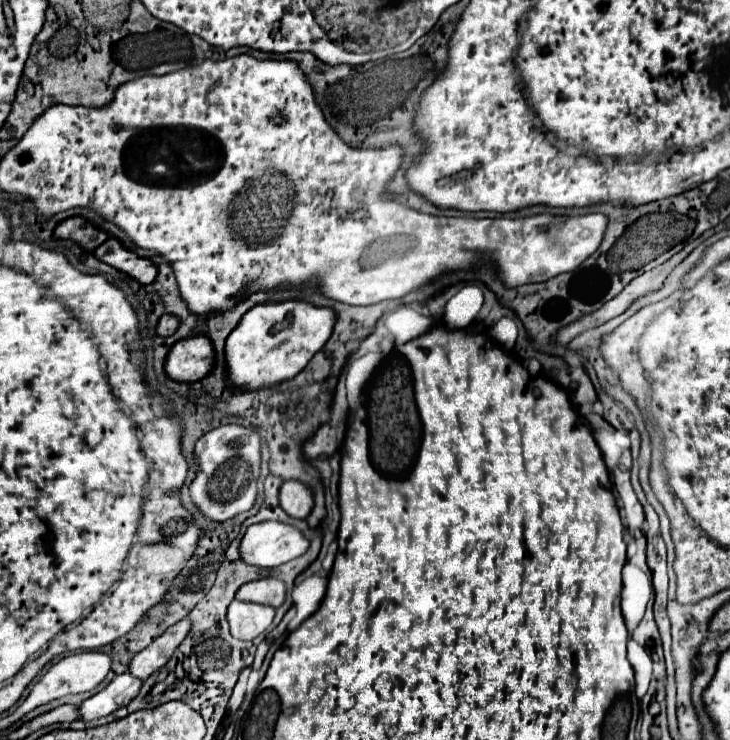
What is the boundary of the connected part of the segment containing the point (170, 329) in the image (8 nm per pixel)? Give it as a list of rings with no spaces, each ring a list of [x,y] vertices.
[[[164,315],[160,321],[158,321],[158,327],[156,327],[156,333],[162,335],[162,337],[168,337],[176,331],[176,327],[180,325],[180,321],[176,321],[174,315]]]

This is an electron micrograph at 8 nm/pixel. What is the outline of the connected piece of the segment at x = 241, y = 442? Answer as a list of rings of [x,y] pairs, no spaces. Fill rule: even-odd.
[[[222,425],[196,443],[196,463],[198,475],[190,485],[192,501],[202,509],[202,513],[214,521],[226,521],[238,513],[248,511],[258,495],[258,477],[260,477],[260,433],[244,425]]]

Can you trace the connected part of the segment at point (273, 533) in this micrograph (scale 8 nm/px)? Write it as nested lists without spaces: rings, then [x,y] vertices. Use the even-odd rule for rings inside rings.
[[[268,521],[246,529],[240,555],[248,565],[272,569],[300,557],[308,547],[310,541],[294,525]]]

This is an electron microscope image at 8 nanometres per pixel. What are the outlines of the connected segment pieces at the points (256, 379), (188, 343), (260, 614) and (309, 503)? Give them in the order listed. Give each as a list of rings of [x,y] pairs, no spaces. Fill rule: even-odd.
[[[296,299],[260,303],[240,319],[226,339],[226,365],[230,381],[246,391],[262,389],[298,375],[320,347],[330,339],[336,325],[332,307],[316,307]]]
[[[204,335],[178,341],[166,359],[166,373],[170,379],[194,383],[204,379],[214,367],[214,347]]]
[[[232,601],[228,607],[230,631],[236,639],[254,639],[264,633],[274,619],[274,607],[246,601]]]
[[[296,479],[284,481],[284,485],[280,487],[280,505],[290,517],[306,519],[314,507],[312,489]]]

